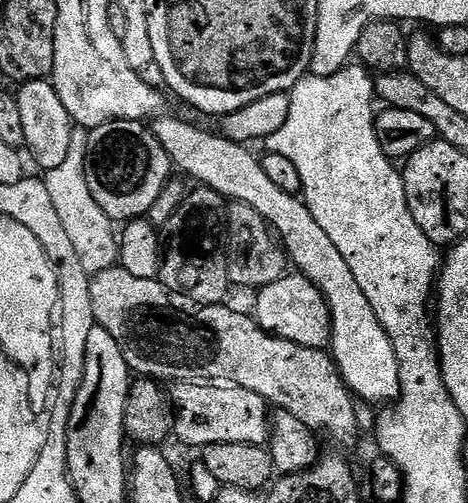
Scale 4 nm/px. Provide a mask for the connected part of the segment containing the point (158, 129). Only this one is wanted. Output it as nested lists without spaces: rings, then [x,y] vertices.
[[[169,113],[157,116],[153,120],[152,130],[156,141],[164,145],[164,153],[168,153],[171,164],[177,170],[179,167],[187,175],[182,174],[187,180],[195,179],[195,184],[210,187],[227,201],[252,205],[252,209],[264,217],[280,240],[289,262],[298,266],[295,267],[297,274],[308,277],[308,281],[312,281],[312,285],[316,285],[318,292],[326,298],[326,307],[330,311],[328,351],[351,395],[361,402],[363,399],[366,403],[393,404],[400,394],[400,369],[392,341],[388,333],[384,333],[376,313],[372,313],[372,305],[368,305],[364,289],[360,289],[356,277],[352,277],[348,261],[344,261],[344,256],[328,238],[328,233],[320,229],[306,202],[298,195],[289,195],[284,193],[284,189],[279,189],[264,173],[261,158],[257,154],[254,156],[245,143],[228,140],[221,133],[213,135]]]

